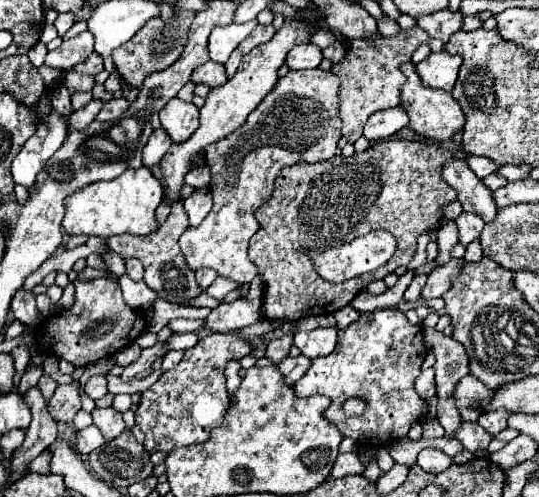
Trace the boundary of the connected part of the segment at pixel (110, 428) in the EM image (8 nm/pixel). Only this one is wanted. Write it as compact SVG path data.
M108 407L108 409L94 409L92 411L92 417L94 417L94 425L102 431L102 435L112 441L116 439L118 435L124 433L126 425L124 425L124 419L122 419L122 413L118 413L116 409Z

